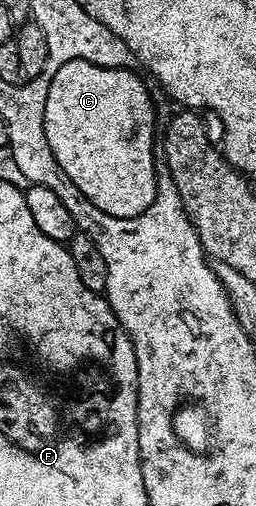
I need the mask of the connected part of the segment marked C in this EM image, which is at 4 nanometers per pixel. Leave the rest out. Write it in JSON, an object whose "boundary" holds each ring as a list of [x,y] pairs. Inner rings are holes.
{"boundary":[[[70,60],[67,64],[62,64],[53,74],[52,82],[49,84],[48,97],[45,101],[45,139],[48,140],[48,146],[52,149],[52,154],[56,157],[59,168],[64,171],[70,180],[79,188],[81,194],[100,208],[106,215],[113,218],[128,219],[138,218],[144,213],[155,200],[155,194],[158,191],[158,168],[154,160],[156,158],[156,134],[154,138],[154,106],[152,98],[145,84],[135,75],[136,72],[129,68],[114,68],[102,65],[92,64],[91,61]]]}

